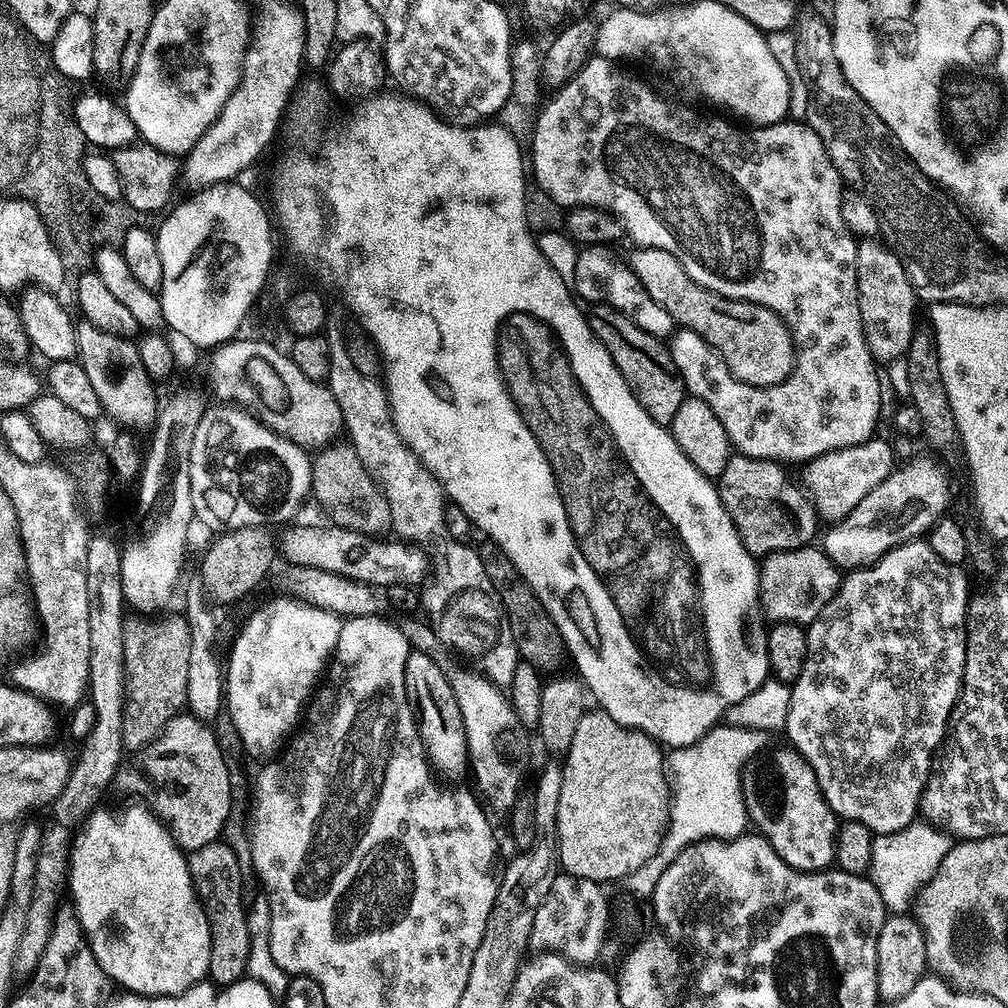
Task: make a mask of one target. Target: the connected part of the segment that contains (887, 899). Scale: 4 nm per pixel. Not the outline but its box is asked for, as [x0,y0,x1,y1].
[867,822,952,914]

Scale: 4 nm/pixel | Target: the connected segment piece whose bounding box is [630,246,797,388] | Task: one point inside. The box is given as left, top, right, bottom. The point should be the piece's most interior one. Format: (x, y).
(753, 341)

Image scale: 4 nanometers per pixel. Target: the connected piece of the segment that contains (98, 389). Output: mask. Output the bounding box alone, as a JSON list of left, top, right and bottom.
[76,322,158,433]

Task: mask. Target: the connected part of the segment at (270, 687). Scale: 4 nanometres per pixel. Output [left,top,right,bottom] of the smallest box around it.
[226,599,342,762]

